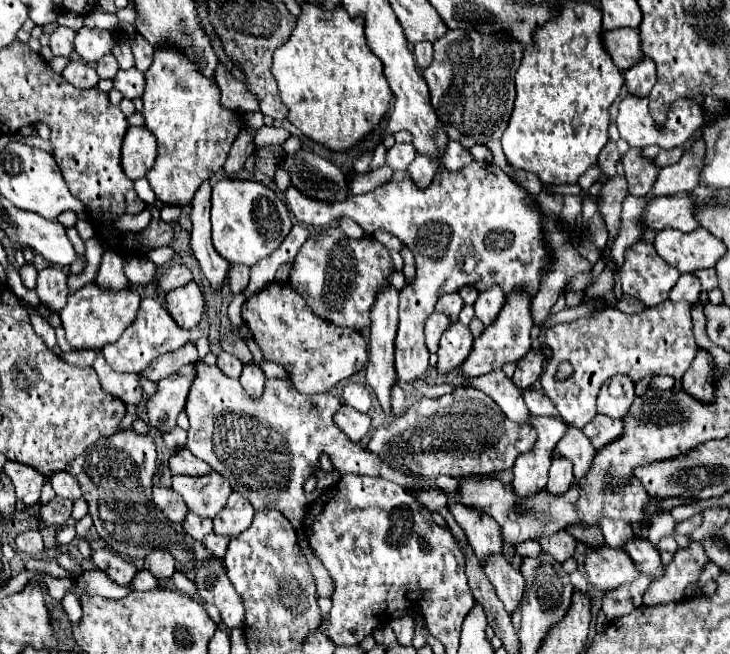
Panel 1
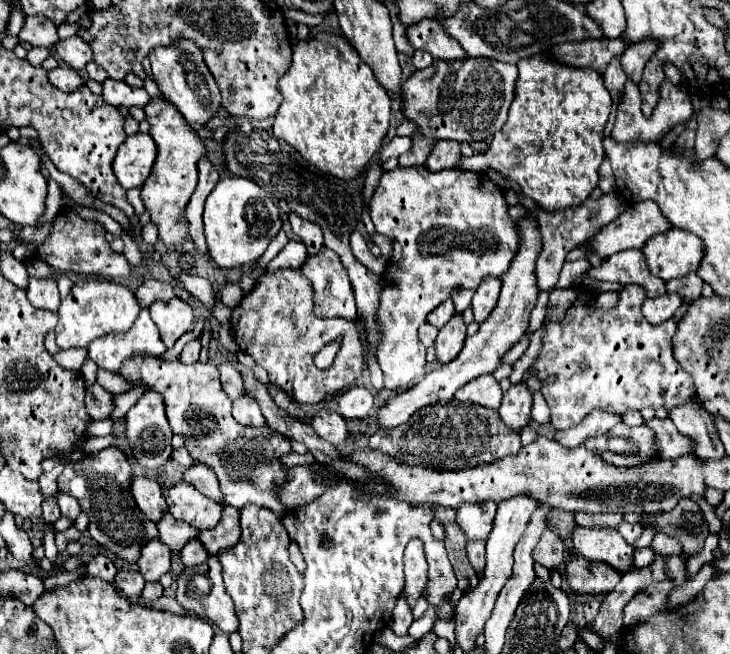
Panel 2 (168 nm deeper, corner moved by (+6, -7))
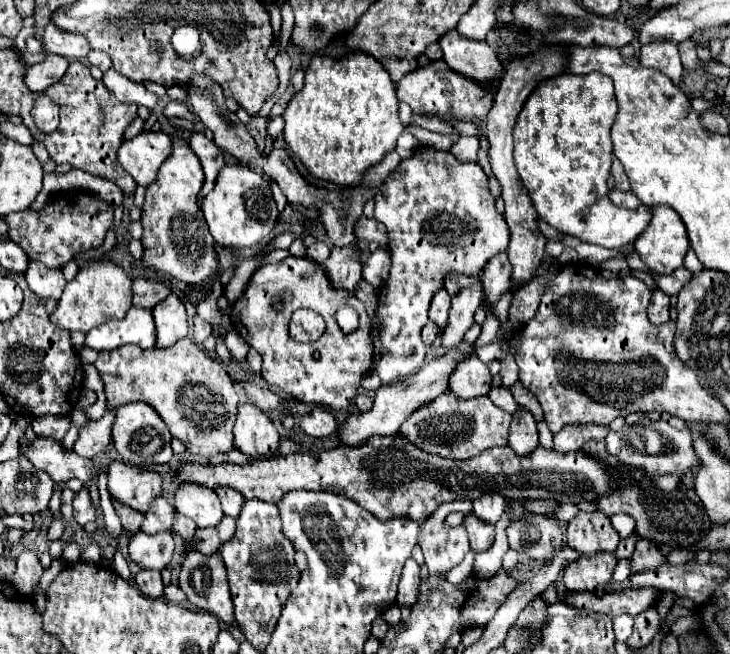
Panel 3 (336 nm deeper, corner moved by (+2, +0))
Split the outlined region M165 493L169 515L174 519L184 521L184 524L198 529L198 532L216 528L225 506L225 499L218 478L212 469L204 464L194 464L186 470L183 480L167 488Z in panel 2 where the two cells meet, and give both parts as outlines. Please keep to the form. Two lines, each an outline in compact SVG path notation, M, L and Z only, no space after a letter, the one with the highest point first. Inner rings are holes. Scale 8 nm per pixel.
M194 464L186 470L183 480L193 485L205 497L216 501L216 504L225 506L225 499L218 478L216 478L214 471L206 465Z
M180 480L165 493L169 515L174 519L184 521L198 532L216 528L223 506L202 495L193 485Z

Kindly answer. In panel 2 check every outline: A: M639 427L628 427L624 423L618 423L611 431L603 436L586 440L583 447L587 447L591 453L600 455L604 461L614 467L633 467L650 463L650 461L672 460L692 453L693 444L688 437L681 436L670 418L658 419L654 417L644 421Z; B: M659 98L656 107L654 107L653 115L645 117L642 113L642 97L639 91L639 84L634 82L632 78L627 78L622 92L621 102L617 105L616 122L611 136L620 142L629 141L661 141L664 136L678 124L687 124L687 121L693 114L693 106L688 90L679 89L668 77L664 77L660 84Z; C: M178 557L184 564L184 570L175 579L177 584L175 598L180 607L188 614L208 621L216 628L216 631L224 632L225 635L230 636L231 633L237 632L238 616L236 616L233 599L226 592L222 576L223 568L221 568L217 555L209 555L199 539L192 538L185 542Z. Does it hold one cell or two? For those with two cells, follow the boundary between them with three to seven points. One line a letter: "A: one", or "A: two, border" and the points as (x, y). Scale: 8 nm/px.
A: two, border (644, 423), (654, 433), (654, 446), (661, 457)
B: one
C: two, border (209, 555), (199, 564), (184, 566)

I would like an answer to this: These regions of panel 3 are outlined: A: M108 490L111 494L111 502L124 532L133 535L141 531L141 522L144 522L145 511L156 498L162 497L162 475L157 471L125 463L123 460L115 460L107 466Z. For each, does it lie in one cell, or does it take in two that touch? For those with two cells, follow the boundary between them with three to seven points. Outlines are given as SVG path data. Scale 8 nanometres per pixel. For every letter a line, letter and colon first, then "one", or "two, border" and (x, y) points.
A: two, border (111, 498), (113, 497), (144, 513)

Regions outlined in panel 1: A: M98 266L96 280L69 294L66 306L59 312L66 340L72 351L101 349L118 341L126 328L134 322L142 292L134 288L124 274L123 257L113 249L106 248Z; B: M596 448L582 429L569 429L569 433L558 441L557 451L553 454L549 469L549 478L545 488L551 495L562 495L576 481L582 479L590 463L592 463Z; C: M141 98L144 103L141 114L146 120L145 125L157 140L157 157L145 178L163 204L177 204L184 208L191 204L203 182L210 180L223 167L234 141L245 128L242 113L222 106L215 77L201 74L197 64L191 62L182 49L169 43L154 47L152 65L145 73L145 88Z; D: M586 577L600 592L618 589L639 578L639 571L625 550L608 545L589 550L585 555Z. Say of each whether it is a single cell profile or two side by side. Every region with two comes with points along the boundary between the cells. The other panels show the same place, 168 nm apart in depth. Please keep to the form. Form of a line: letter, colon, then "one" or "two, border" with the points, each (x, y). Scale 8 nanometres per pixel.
A: two, border (93, 282), (101, 289), (116, 291), (133, 287)
B: two, border (556, 451), (571, 462), (573, 477), (576, 480)
C: one
D: one

